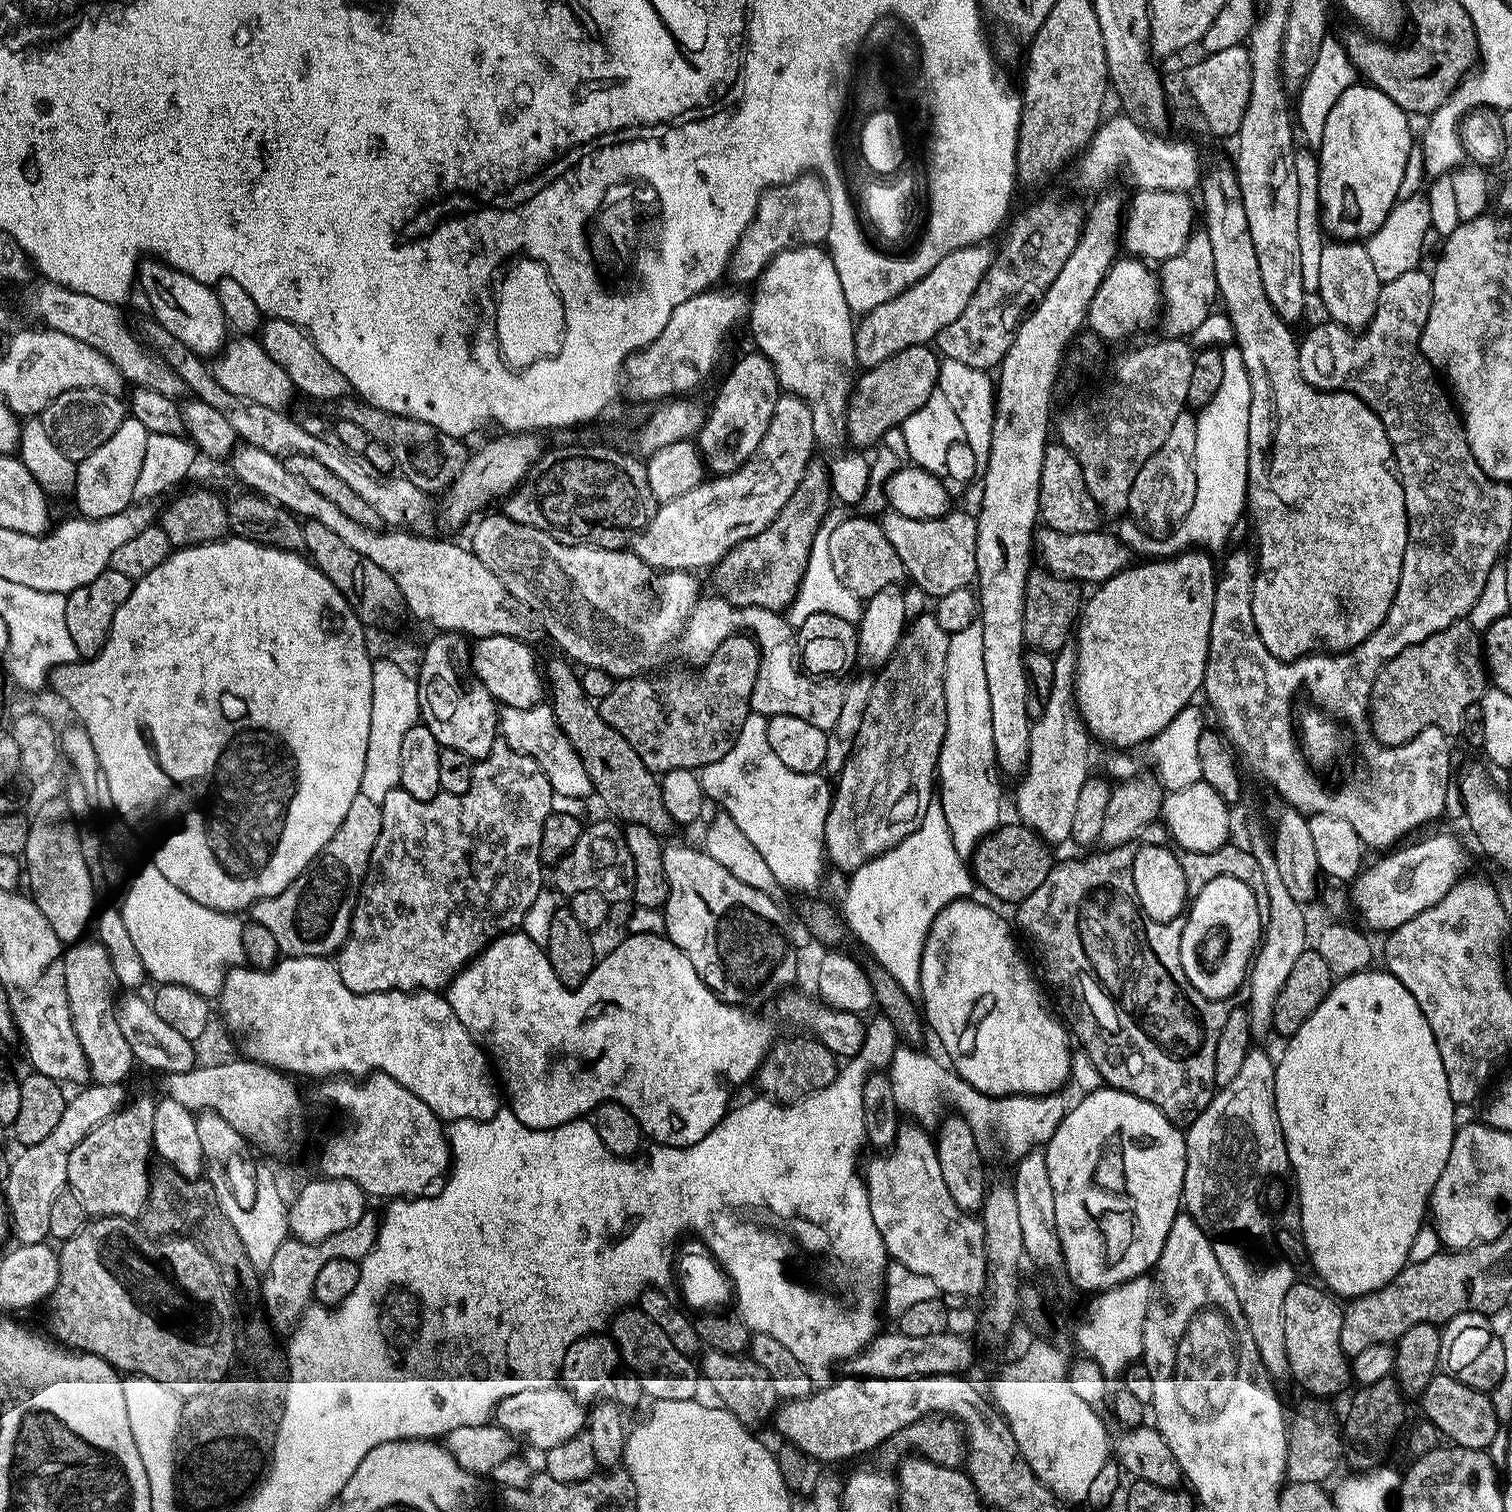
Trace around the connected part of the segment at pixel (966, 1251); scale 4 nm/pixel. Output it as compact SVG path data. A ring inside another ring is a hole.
M918 1133L916 1140L897 1139L891 1148L876 1154L862 1175L870 1198L870 1215L893 1261L930 1278L945 1297L980 1296L985 1291L983 1226L973 1213L963 1212L950 1198L929 1133Z

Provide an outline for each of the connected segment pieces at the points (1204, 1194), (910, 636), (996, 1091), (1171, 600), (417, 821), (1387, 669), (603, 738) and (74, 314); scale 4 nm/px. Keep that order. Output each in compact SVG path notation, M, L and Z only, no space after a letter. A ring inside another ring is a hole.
M1250 1050L1239 1070L1232 1073L1228 1084L1213 1095L1212 1101L1202 1112L1195 1113L1193 1122L1186 1128L1186 1174L1184 1175L1183 1207L1193 1222L1201 1228L1212 1243L1214 1258L1222 1266L1222 1274L1234 1286L1242 1314L1246 1318L1249 1330L1254 1334L1258 1354L1266 1366L1269 1376L1279 1378L1289 1375L1286 1358L1286 1330L1282 1302L1286 1302L1286 1290L1294 1282L1293 1265L1289 1264L1274 1247L1274 1224L1264 1213L1260 1205L1260 1195L1264 1192L1264 1183L1276 1163L1285 1159L1284 1135L1280 1132L1280 1123L1276 1117L1276 1099L1274 1098L1274 1078L1276 1060L1264 1052Z
M928 614L928 616L920 616L916 621L915 620L916 617L905 627L904 637L898 642L894 654L883 664L879 671L875 673L873 694L870 696L869 705L866 706L866 712L862 717L862 728L858 731L855 748L852 753L849 754L849 758L845 762L843 770L841 770L838 775L838 779L835 781L837 784L834 784L832 805L828 811L826 826L824 827L824 851L827 859L831 861L831 863L833 860L833 862L844 871L844 874L855 872L856 869L861 868L866 862L873 860L875 856L881 856L883 852L889 852L891 848L898 846L910 834L914 834L914 830L918 830L918 826L922 822L922 818L934 798L936 763L938 762L938 754L942 746L942 738L946 734L944 675L946 674L946 650L948 649L948 638L950 634L946 630L942 630L942 626L938 626L935 615Z
M965 898L950 902L950 906L943 908L938 918L934 918L928 931L920 963L922 1012L927 1027L936 1031L944 1047L943 1055L950 1061L956 1075L987 1096L1047 1096L1049 1092L1060 1092L1063 1084L1069 1083L1071 1074L1074 1048L1070 1043L1069 1029L1052 1017L1040 993L1041 981L1032 977L1023 954L1016 952L1007 922L994 909L974 901Z
M1185 550L1171 558L1156 558L1153 564L1140 564L1129 566L1124 571L1114 574L1103 584L1095 589L1092 597L1087 597L1082 611L1078 617L1078 623L1074 628L1074 647L1076 649L1076 704L1080 707L1080 716L1084 725L1093 737L1096 736L1104 744L1113 744L1116 750L1132 750L1135 744L1147 745L1180 711L1193 703L1198 693L1204 686L1206 674L1206 662L1208 661L1208 643L1210 642L1210 618L1214 614L1214 594L1218 579L1218 568L1212 565L1212 560L1207 551Z
M497 742L487 758L475 761L475 765L473 789L484 796L497 792L508 799L505 804L496 800L471 804L469 792L461 796L441 792L433 800L414 798L402 787L386 794L382 830L372 851L372 862L360 887L360 899L356 902L348 937L334 960L342 982L346 982L350 990L374 994L447 989L453 978L497 936L523 925L526 910L530 910L534 898L538 898L545 887L546 872L540 863L542 826L538 824L544 824L554 810L554 793L546 774L534 758L514 751L503 742ZM526 804L530 804L528 808L532 812L520 818Z
M1467 619L1455 620L1446 630L1410 645L1382 666L1368 703L1371 735L1376 735L1377 745L1393 748L1410 743L1427 728L1459 733L1464 727L1466 710L1479 704L1489 684L1481 633Z
M559 659L550 661L548 668L546 664L550 707L570 746L574 746L578 758L582 758L582 766L586 766L586 774L590 774L593 793L597 797L600 795L601 802L613 812L609 813L617 821L641 824L657 836L667 837L674 825L670 814L666 814L666 806L662 806L657 773L651 772L646 762L638 758L638 750L601 718L599 707L585 696L579 675L575 671L572 673L573 665L567 659Z
M40 282L32 296L32 308L36 311L37 318L44 323L41 325L45 329L68 334L70 338L78 338L78 342L86 342L86 346L94 346L94 350L98 350L106 359L114 362L114 366L118 366L127 383L156 390L173 398L185 393L184 383L176 372L163 359L151 353L134 332L132 334L126 329L124 316L116 309L119 307L113 301L75 292L61 284Z

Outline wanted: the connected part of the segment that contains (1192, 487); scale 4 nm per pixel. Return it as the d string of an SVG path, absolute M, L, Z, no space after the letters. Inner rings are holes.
M1185 410L1174 418L1166 442L1158 446L1156 453L1138 470L1134 486L1130 486L1128 512L1142 527L1156 538L1171 533L1177 524L1181 524L1194 506L1196 493L1196 475L1194 474L1194 446L1196 445L1196 416Z

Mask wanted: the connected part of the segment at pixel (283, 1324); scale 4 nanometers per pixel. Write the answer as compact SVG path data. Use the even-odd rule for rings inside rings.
M360 1220L354 1226L350 1226L350 1230L330 1234L330 1238L317 1244L303 1244L295 1238L284 1239L275 1251L268 1270L263 1273L262 1283L258 1288L258 1293L260 1292L261 1298L264 1299L263 1311L273 1329L291 1329L303 1316L305 1308L309 1307L312 1300L314 1278L318 1278L318 1270L326 1266L324 1256L332 1258L332 1252L340 1252L340 1248L356 1248L356 1244L364 1248L364 1236L368 1236L368 1232L372 1232L372 1220Z

